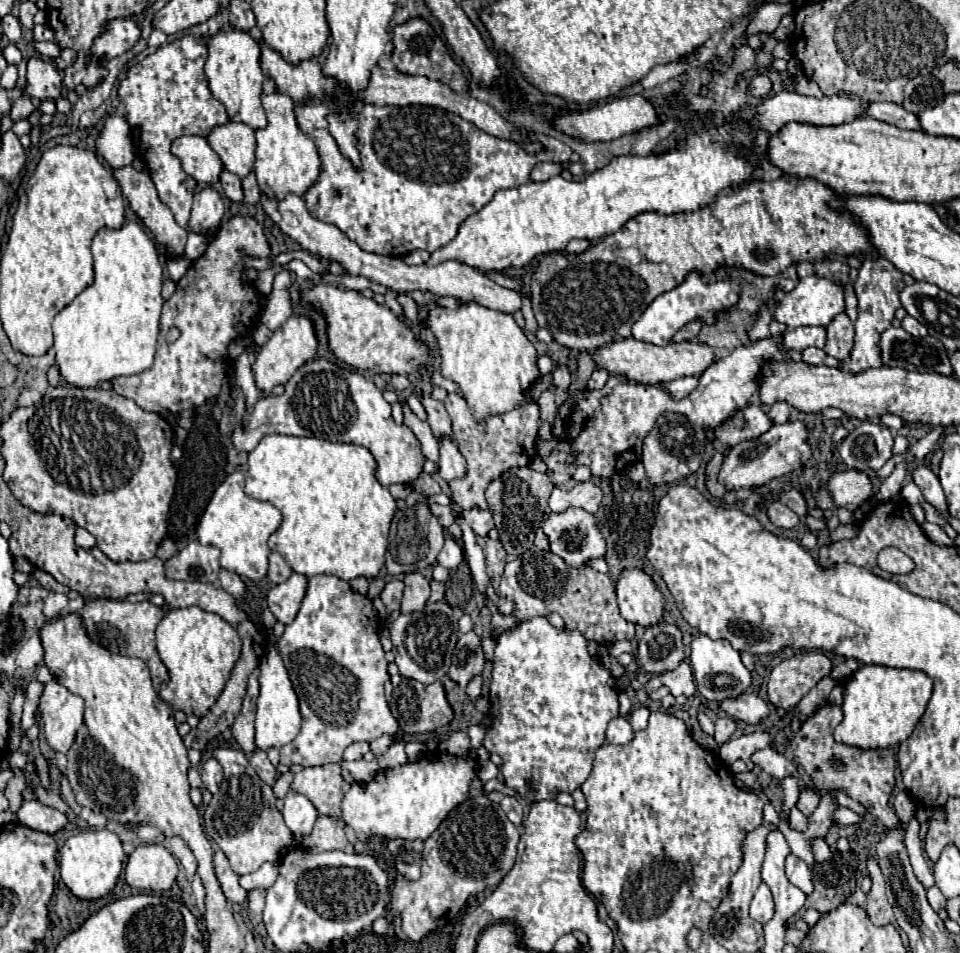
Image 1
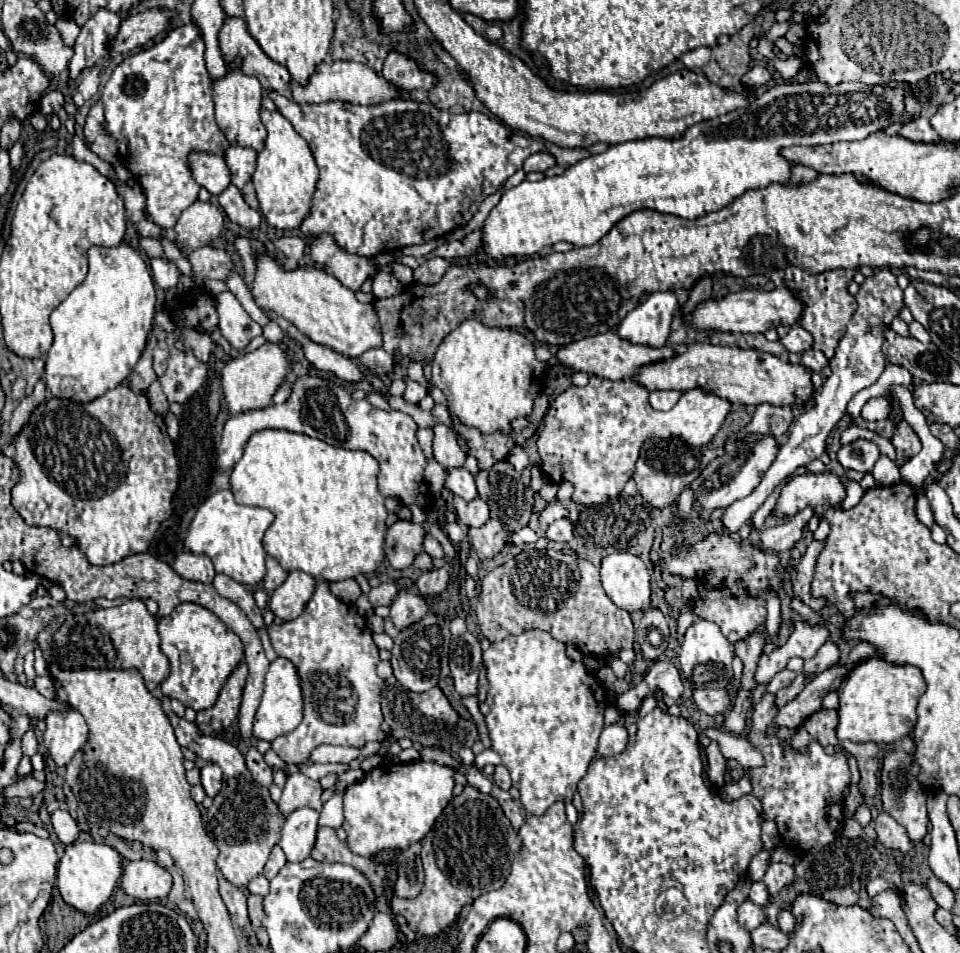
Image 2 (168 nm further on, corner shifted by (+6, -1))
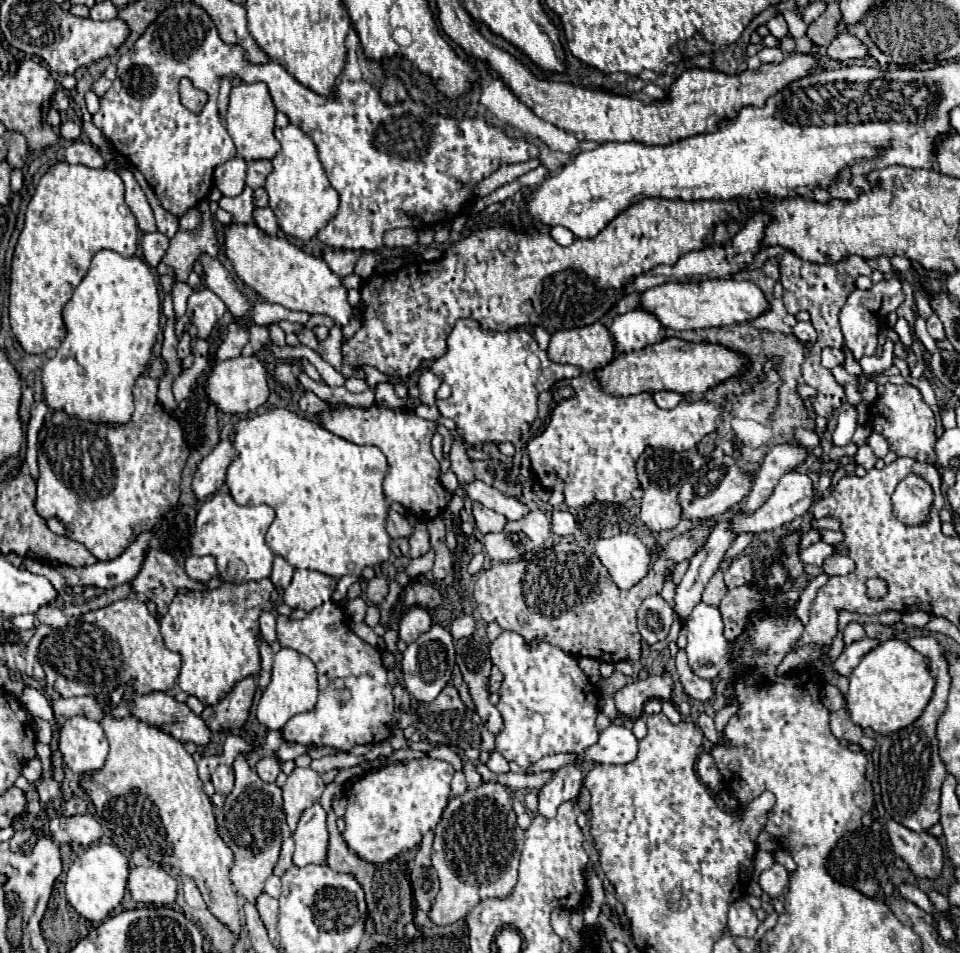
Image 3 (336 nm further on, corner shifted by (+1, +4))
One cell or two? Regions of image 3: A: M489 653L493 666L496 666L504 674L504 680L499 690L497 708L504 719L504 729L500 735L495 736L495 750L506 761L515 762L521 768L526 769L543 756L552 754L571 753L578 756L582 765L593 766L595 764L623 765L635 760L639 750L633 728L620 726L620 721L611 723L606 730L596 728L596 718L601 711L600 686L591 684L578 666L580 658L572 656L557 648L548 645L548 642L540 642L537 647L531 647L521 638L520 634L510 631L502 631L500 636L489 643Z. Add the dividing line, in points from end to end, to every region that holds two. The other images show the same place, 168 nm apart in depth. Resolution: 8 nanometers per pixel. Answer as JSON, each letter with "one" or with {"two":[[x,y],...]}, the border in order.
{"A":{"two":[[601,731],[597,740],[578,756]]}}

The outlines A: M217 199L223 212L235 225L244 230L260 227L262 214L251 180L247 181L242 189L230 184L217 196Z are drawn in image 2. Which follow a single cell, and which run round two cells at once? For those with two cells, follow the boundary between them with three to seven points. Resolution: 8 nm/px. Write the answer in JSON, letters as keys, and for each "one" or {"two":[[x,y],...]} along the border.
{"A":{"two":[[240,189],[243,199],[253,209],[259,210]]}}

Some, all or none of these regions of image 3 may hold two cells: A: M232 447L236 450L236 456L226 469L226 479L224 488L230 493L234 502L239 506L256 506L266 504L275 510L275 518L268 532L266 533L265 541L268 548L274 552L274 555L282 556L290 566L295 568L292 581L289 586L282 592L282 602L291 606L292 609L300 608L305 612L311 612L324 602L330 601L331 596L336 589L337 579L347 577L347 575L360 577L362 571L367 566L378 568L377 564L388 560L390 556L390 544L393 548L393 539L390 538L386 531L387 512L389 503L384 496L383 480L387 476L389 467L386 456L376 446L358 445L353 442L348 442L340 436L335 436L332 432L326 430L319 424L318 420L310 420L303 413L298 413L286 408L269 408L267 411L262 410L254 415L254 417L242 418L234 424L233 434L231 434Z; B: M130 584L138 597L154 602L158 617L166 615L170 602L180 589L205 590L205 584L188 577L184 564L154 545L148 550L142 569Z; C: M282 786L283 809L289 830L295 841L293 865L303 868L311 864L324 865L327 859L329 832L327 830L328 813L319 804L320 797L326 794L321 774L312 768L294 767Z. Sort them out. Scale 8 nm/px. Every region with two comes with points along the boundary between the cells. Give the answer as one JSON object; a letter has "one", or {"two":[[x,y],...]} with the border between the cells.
{"A":{"two":[[295,569],[316,569],[336,579]]},"B":"one","C":{"two":[[318,802],[312,803],[301,814],[292,833]]}}

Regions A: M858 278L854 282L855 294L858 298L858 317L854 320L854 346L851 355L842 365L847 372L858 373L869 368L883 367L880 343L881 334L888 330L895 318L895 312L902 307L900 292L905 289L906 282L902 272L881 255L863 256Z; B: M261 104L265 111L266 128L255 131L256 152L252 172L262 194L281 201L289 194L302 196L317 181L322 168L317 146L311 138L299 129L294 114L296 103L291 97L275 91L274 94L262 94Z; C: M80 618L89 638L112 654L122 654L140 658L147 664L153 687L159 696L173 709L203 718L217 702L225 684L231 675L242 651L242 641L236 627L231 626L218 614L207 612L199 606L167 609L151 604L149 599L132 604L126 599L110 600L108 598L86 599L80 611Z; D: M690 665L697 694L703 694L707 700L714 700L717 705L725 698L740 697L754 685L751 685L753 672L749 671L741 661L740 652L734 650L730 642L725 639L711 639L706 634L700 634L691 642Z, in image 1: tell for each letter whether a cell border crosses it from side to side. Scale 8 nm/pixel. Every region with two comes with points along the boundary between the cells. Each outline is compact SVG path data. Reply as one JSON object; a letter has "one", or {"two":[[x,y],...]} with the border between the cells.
{"A":"one","B":"one","C":{"two":[[165,610],[155,629],[155,649],[166,667],[169,679],[157,690]]},"D":"one"}

